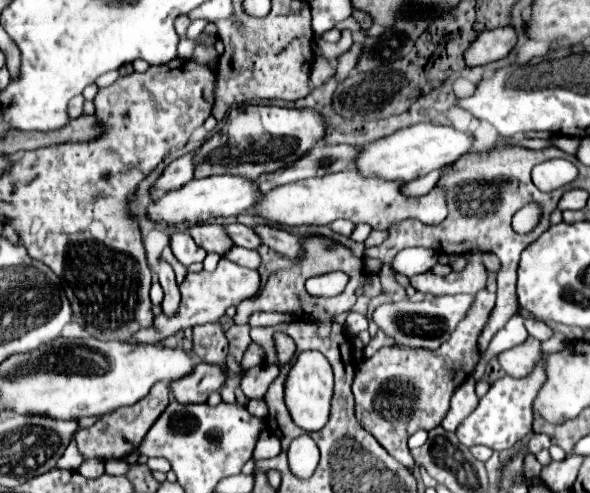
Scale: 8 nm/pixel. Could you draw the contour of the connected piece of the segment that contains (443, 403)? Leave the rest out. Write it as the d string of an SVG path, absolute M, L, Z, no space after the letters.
M488 290L478 292L476 308L468 312L450 340L444 342L438 350L408 350L388 346L380 348L372 358L364 358L358 366L352 382L352 392L356 398L356 420L392 458L396 458L406 468L414 468L414 458L406 444L410 434L428 426L428 418L440 418L442 422L448 412L452 392L474 372L478 362L476 340L488 322L494 302L496 294L490 294Z

